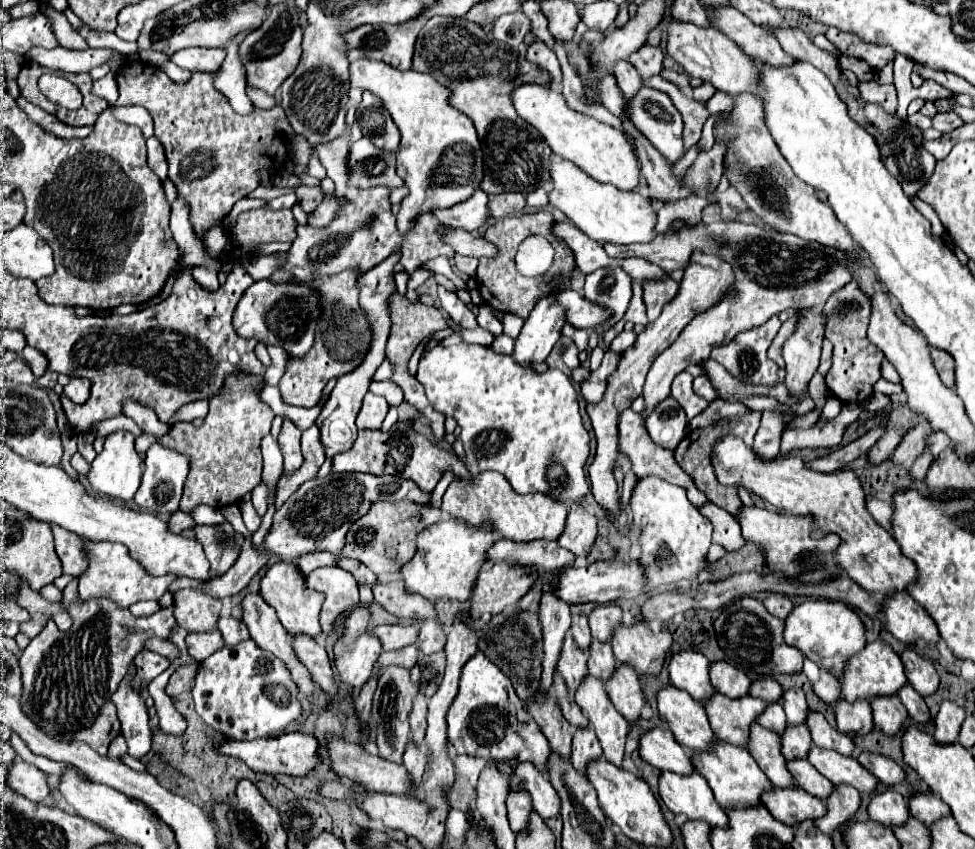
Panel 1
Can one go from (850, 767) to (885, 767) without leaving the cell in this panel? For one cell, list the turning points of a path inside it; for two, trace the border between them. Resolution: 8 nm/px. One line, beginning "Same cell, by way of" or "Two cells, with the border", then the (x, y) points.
Two cells, with the border (857, 758), (858, 762), (860, 762), (860, 764), (864, 768), (866, 768), (866, 770), (869, 770), (879, 780), (879, 783)

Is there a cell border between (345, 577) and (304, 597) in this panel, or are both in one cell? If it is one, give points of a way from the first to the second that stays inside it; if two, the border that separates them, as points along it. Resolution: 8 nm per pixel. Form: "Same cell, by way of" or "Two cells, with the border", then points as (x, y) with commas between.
Two cells, with the border (305, 577), (305, 585), (308, 585), (308, 588), (323, 594), (323, 604), (319, 615), (319, 623), (321, 623), (323, 632)

